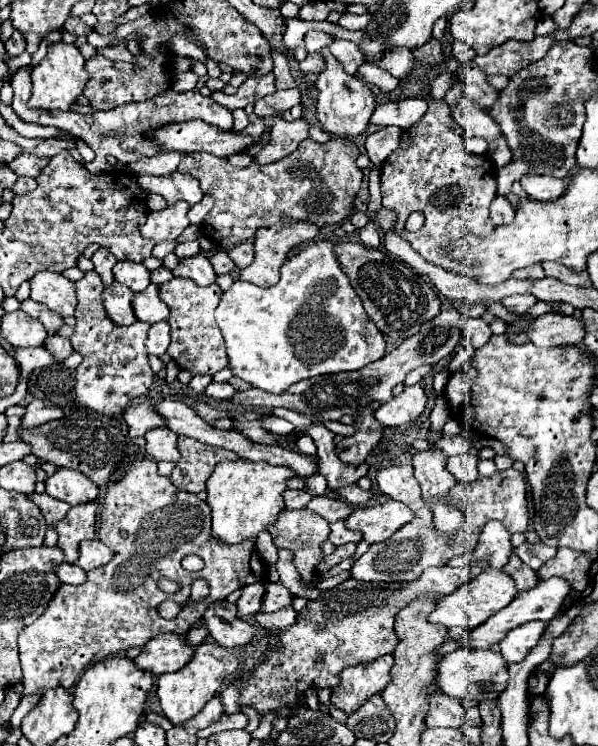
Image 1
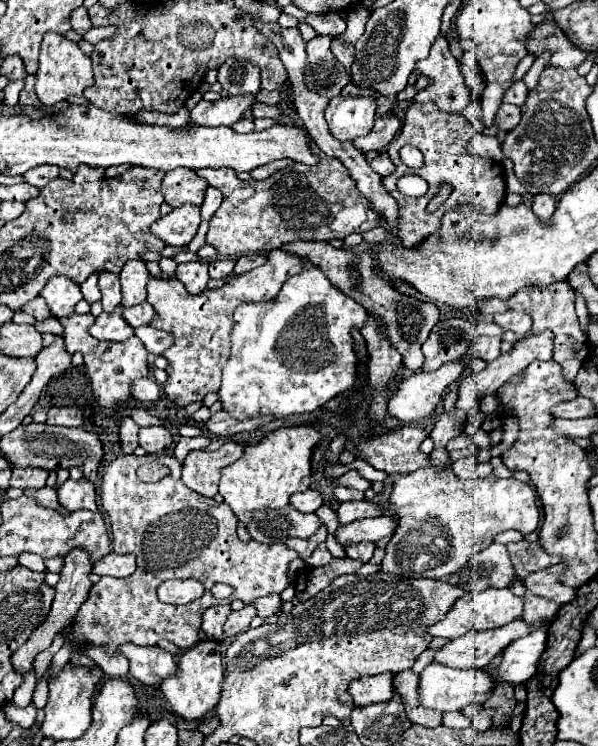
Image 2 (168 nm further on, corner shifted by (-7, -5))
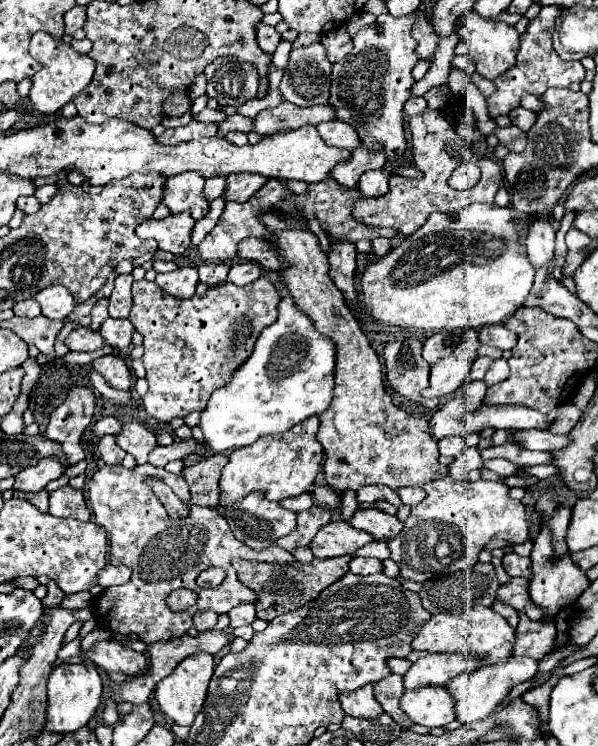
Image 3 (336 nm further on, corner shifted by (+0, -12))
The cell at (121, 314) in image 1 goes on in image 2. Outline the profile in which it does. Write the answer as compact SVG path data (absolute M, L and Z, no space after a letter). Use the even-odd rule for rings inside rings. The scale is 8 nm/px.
M118 305L112 313L100 313L96 317L96 323L90 329L90 335L94 335L100 341L126 341L134 335L134 329L120 317L120 309L124 305Z

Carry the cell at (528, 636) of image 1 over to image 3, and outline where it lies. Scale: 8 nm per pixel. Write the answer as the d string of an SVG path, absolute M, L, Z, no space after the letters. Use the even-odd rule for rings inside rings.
M511 656L505 664L495 664L495 666L481 666L477 668L477 672L469 672L469 674L461 674L457 678L453 678L447 684L447 692L453 696L455 700L455 712L457 712L457 720L461 724L471 724L475 720L487 718L497 704L501 704L509 690L513 686L517 686L519 682L525 682L529 678L533 678L537 674L537 660L533 658L525 658L525 656Z

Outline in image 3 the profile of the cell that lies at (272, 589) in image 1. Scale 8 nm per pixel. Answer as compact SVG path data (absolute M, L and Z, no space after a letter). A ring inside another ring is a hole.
M241 604L237 608L233 608L229 612L229 626L231 628L237 628L237 626L245 626L245 624L251 624L255 620L255 606L253 604Z

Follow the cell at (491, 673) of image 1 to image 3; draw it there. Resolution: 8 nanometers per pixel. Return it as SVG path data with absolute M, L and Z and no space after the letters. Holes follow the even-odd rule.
M429 686L405 692L401 698L401 710L425 728L445 726L455 720L455 702L443 686Z

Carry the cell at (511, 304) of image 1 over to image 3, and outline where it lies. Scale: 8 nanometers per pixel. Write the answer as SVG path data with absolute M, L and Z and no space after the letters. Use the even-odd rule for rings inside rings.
M491 324L479 330L479 340L499 350L511 350L517 344L517 334L509 332L503 324Z

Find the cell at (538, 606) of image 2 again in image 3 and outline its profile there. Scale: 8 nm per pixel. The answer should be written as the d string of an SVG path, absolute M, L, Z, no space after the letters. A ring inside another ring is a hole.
M519 612L519 626L515 634L517 642L513 654L541 660L545 654L553 650L553 640L557 636L557 630L553 622L543 622L543 620L533 622L525 616L525 612Z

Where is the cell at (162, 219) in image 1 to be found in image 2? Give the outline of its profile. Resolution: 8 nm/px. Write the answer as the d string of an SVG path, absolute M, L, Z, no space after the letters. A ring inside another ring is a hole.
M184 205L174 209L172 213L160 217L150 225L150 233L162 239L166 245L186 247L198 231L200 225L200 207Z

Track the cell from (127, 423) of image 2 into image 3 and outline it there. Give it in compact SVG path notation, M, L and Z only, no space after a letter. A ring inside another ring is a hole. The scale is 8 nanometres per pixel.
M103 436L99 440L97 448L99 448L99 454L105 464L121 464L121 460L125 458L125 452L115 444L113 436Z

